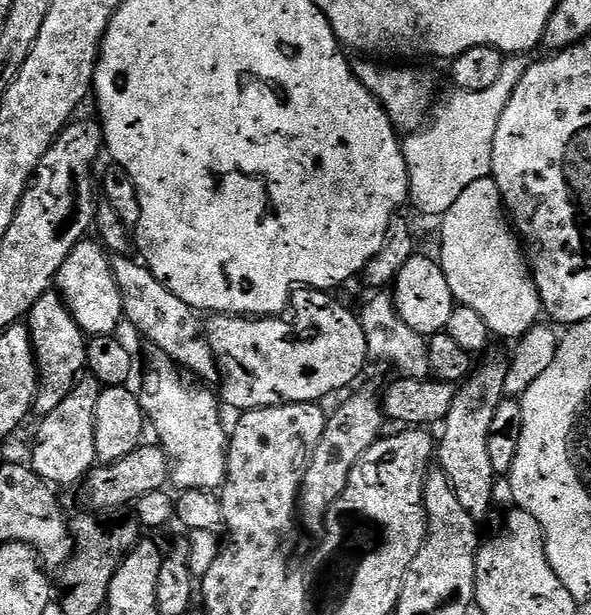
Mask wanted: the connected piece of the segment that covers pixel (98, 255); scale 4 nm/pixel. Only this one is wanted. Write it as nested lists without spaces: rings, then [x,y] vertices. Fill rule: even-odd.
[[[96,239],[80,241],[70,255],[66,255],[66,263],[56,273],[55,288],[64,298],[66,307],[78,323],[78,327],[86,335],[107,337],[117,332],[116,328],[124,321],[122,295],[118,291],[116,276],[112,270],[112,257],[107,249]]]

